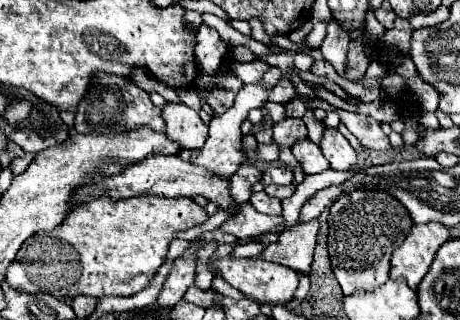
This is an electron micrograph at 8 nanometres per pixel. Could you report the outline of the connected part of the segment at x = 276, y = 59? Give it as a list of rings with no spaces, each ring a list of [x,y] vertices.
[[[271,54],[260,59],[268,63],[270,66],[280,67],[284,74],[287,73],[290,66],[294,65],[294,58],[285,54]]]

